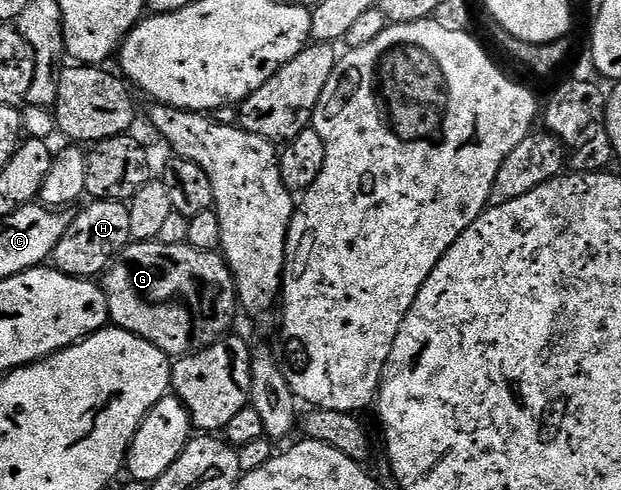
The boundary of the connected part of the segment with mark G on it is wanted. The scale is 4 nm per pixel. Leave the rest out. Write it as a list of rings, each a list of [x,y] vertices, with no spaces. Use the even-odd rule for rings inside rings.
[[[131,242],[118,253],[116,259],[106,269],[101,277],[102,293],[106,295],[108,310],[110,311],[109,323],[116,328],[122,328],[125,332],[136,334],[152,346],[156,346],[165,356],[179,358],[189,355],[193,352],[204,351],[206,347],[212,346],[222,337],[231,331],[234,324],[234,315],[240,312],[238,303],[238,292],[234,289],[234,275],[230,273],[230,268],[226,265],[225,259],[217,251],[206,251],[204,249],[194,248],[187,242],[181,244],[162,244],[163,242]]]

